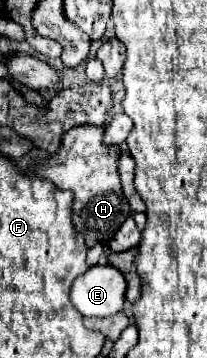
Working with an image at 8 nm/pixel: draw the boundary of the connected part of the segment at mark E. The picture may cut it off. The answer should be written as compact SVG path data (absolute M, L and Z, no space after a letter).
M95 264L71 288L71 302L83 316L109 318L123 310L127 282L111 264Z

